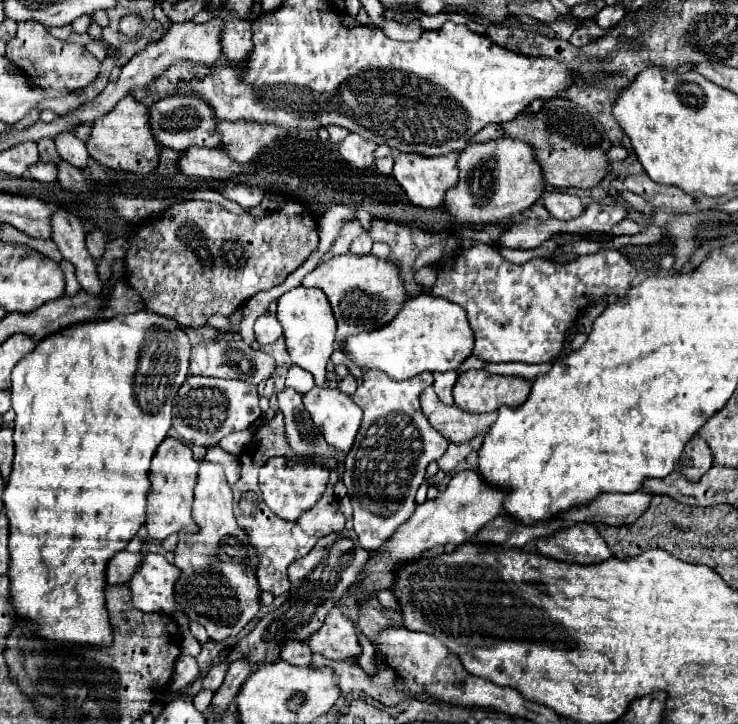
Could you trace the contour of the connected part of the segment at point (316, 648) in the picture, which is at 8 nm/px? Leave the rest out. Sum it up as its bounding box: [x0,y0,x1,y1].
[308,607,362,659]

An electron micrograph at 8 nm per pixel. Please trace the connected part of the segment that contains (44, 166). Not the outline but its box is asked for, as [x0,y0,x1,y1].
[26,161,58,183]

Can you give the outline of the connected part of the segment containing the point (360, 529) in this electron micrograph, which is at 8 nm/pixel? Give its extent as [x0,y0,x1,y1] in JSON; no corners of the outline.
[344,369,450,551]

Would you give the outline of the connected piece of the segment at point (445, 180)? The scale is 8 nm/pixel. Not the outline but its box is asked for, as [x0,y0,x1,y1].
[394,153,458,209]

